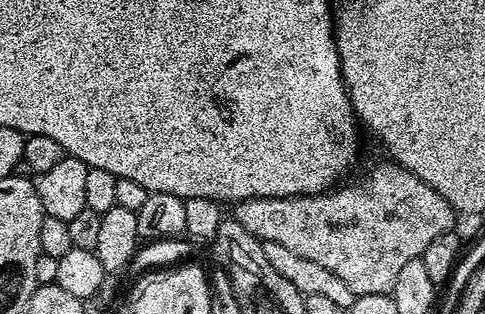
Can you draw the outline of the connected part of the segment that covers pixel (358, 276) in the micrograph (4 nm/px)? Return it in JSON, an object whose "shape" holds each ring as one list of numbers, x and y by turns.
{"shape":[[393,160,374,163,357,182,351,182,337,185,322,194,303,194,293,198,251,198,245,202,235,203,231,207,230,214,238,224,242,224,242,228,246,228,246,232,250,232,255,238,259,238,261,242,282,244,289,252,295,252,297,256,302,256,305,260,314,260,314,264,322,264,322,268,327,268,328,271,334,272,334,276,338,276,338,280,342,280,346,284,346,288,350,288,357,296,362,294,391,294,394,288,394,280,398,280,398,275,402,273,403,266,410,264,410,260,415,258,423,259,426,248,430,248,432,241,438,240,438,236,453,233,457,229,457,211,452,209,452,205,434,187,422,181,416,174,412,174,406,167,401,166,399,162]]}

